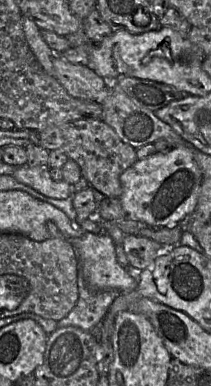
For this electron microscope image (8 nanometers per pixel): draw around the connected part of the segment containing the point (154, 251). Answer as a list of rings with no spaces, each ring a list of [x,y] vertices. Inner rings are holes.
[[[126,235],[123,238],[123,250],[129,265],[137,269],[147,269],[159,255],[166,254],[178,245],[161,245],[146,237]]]

